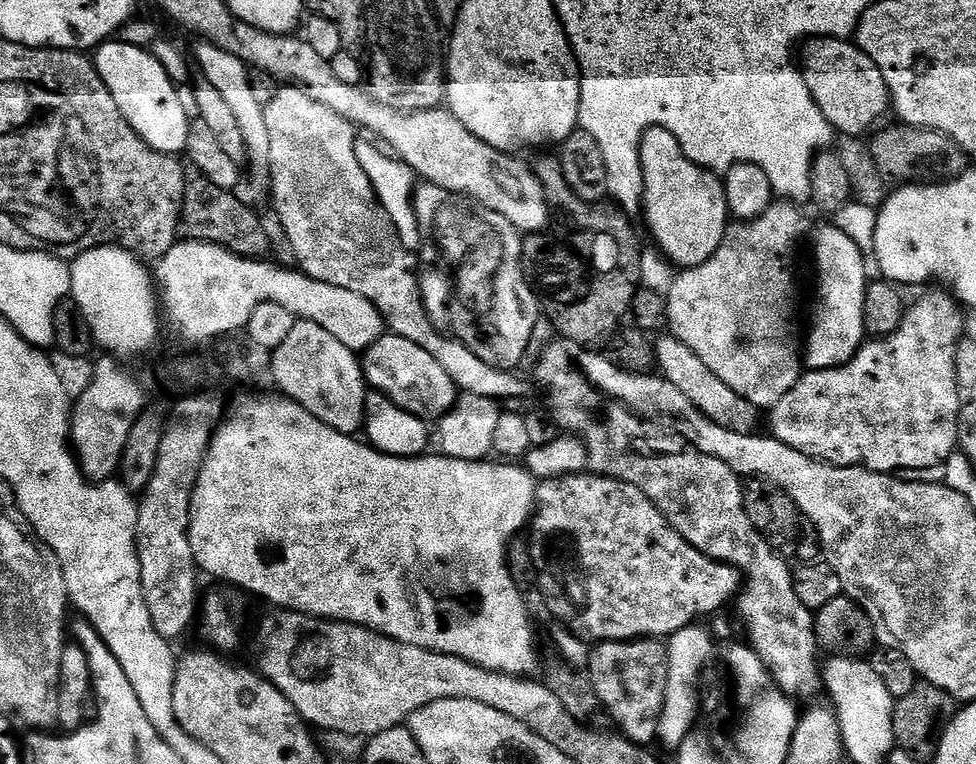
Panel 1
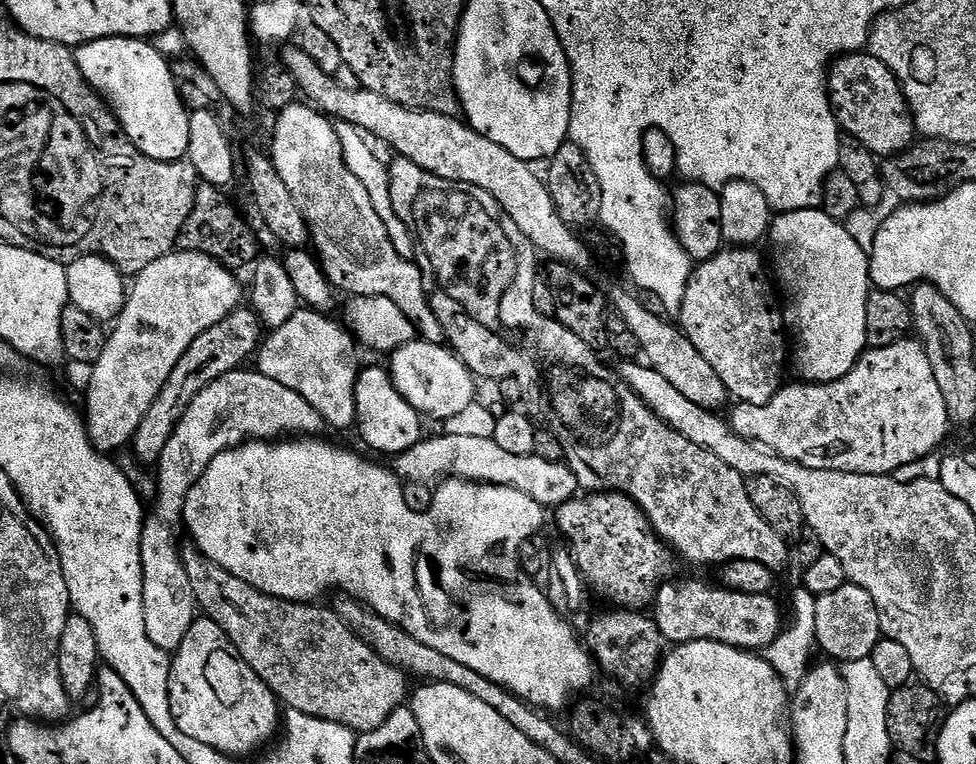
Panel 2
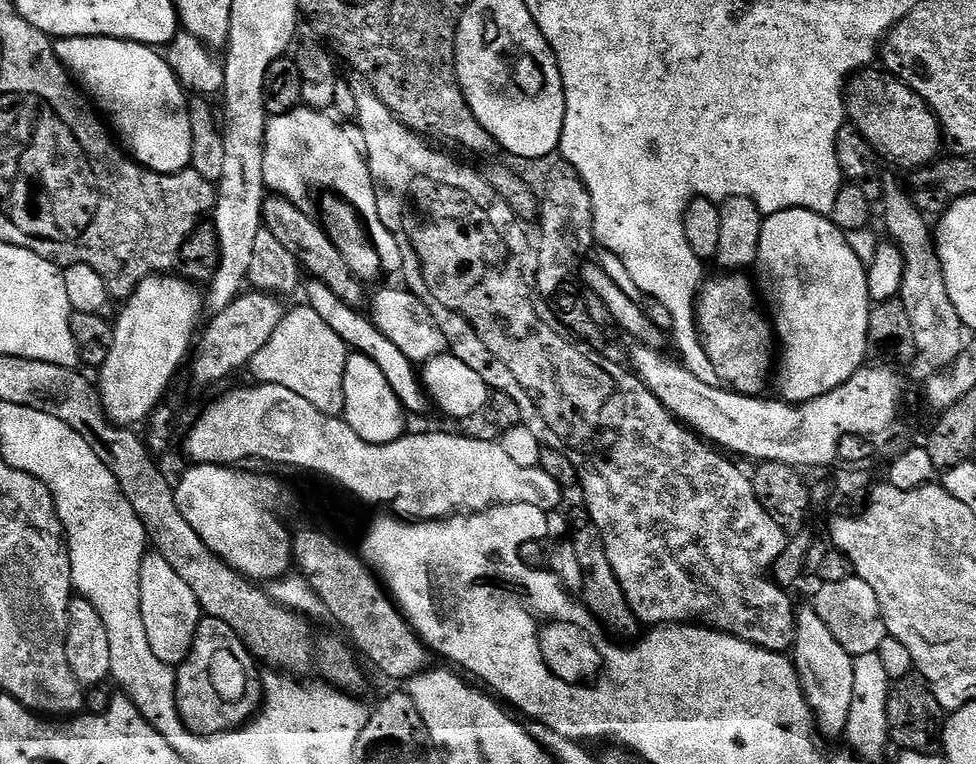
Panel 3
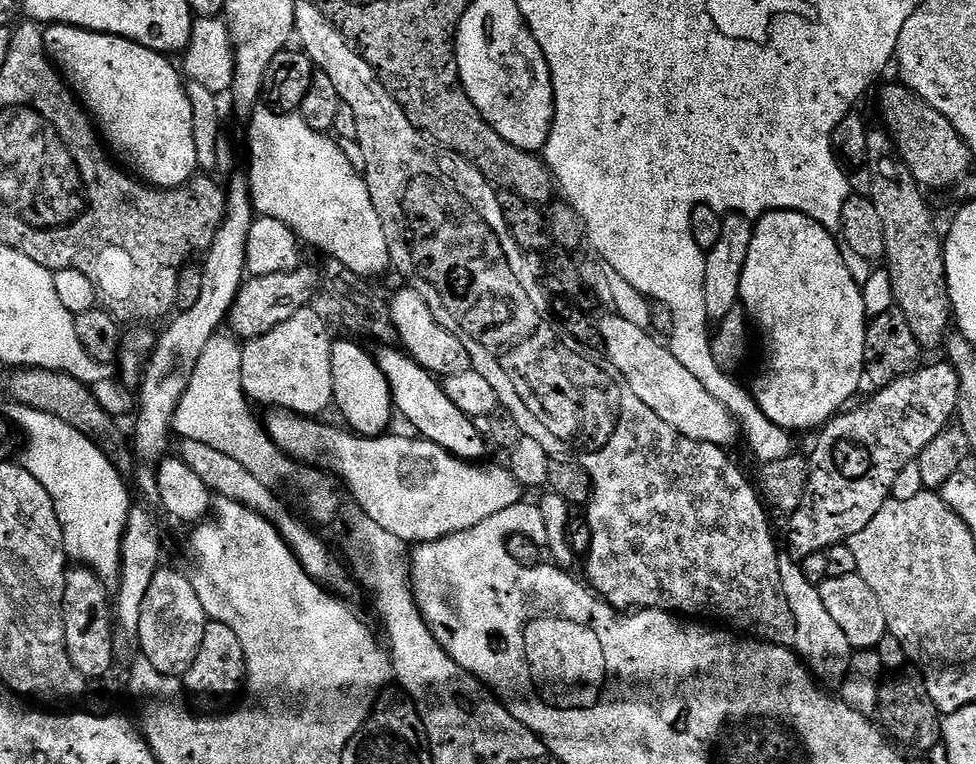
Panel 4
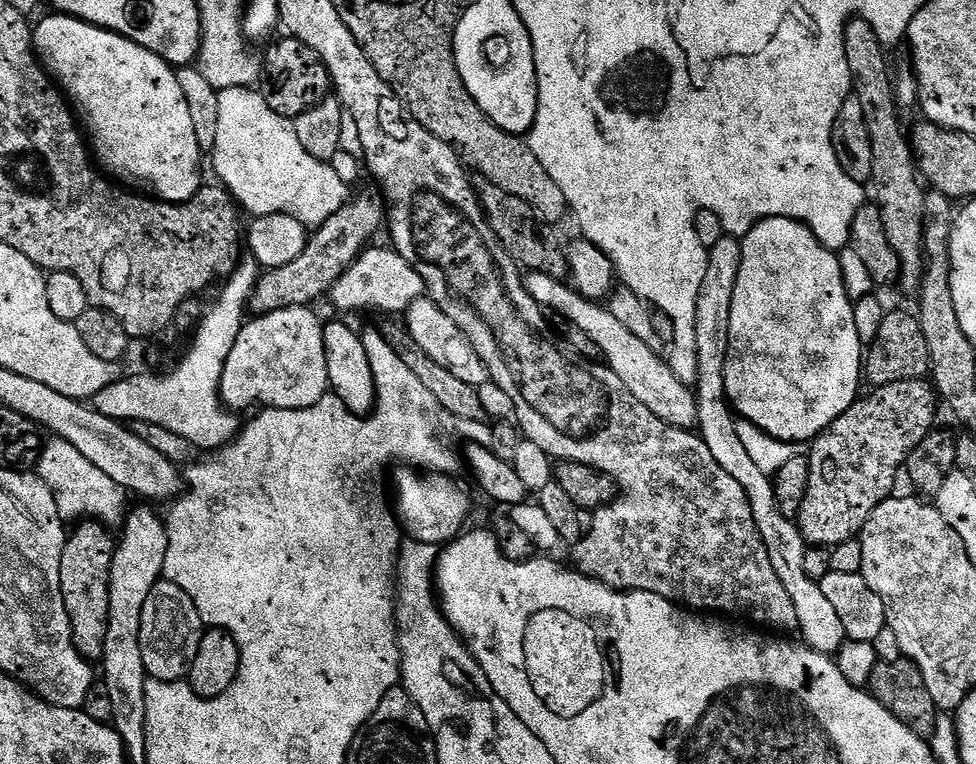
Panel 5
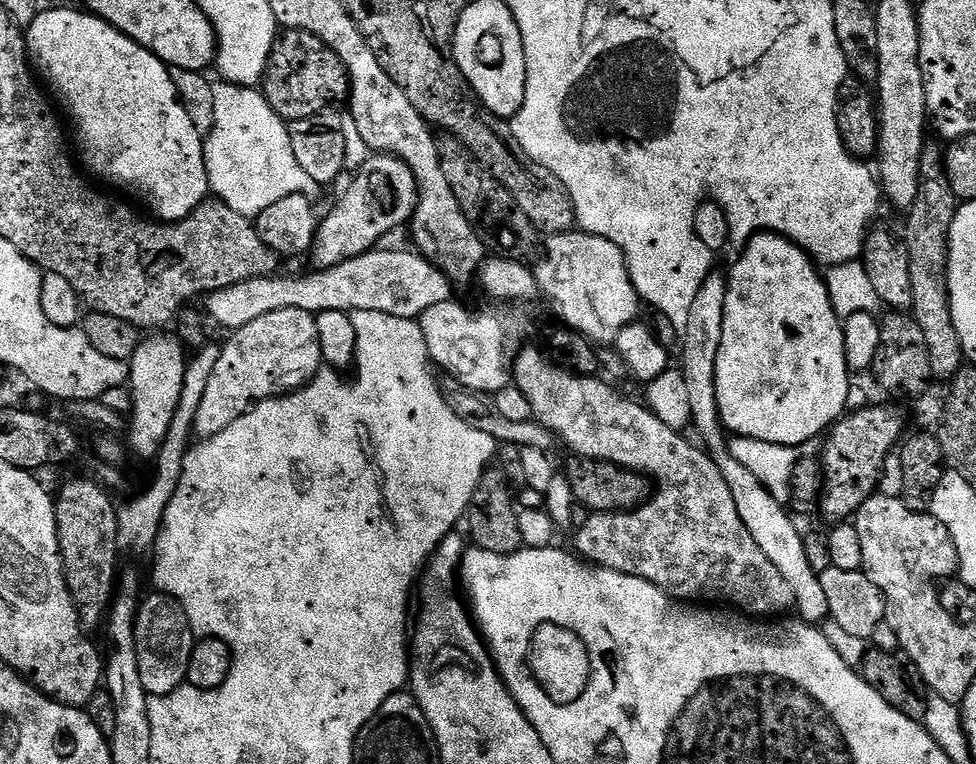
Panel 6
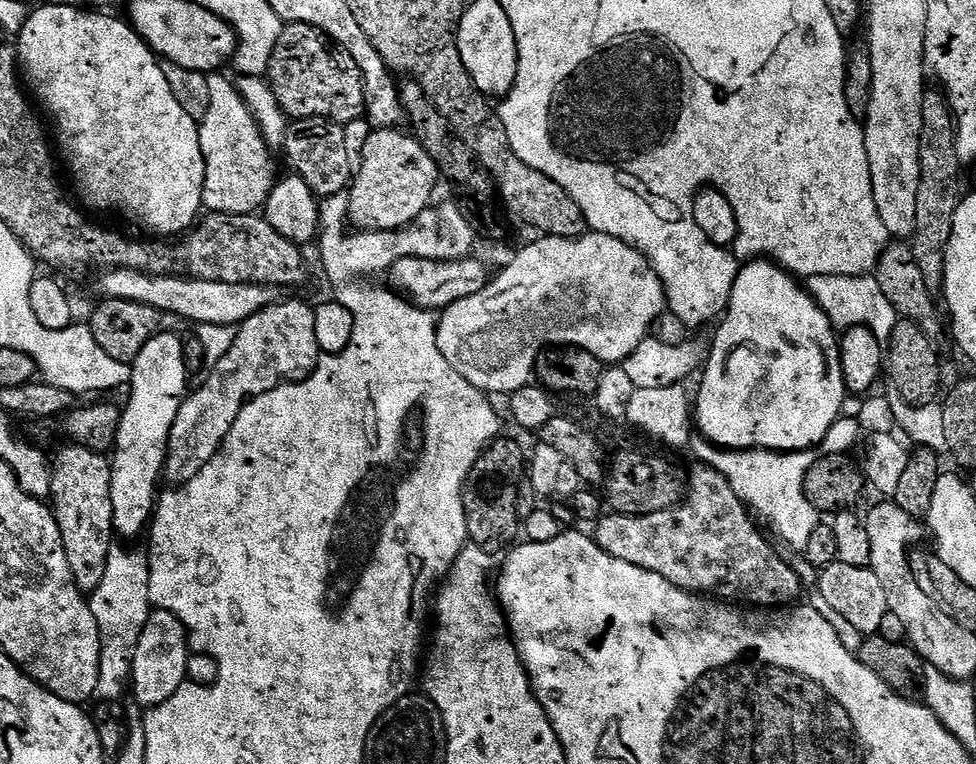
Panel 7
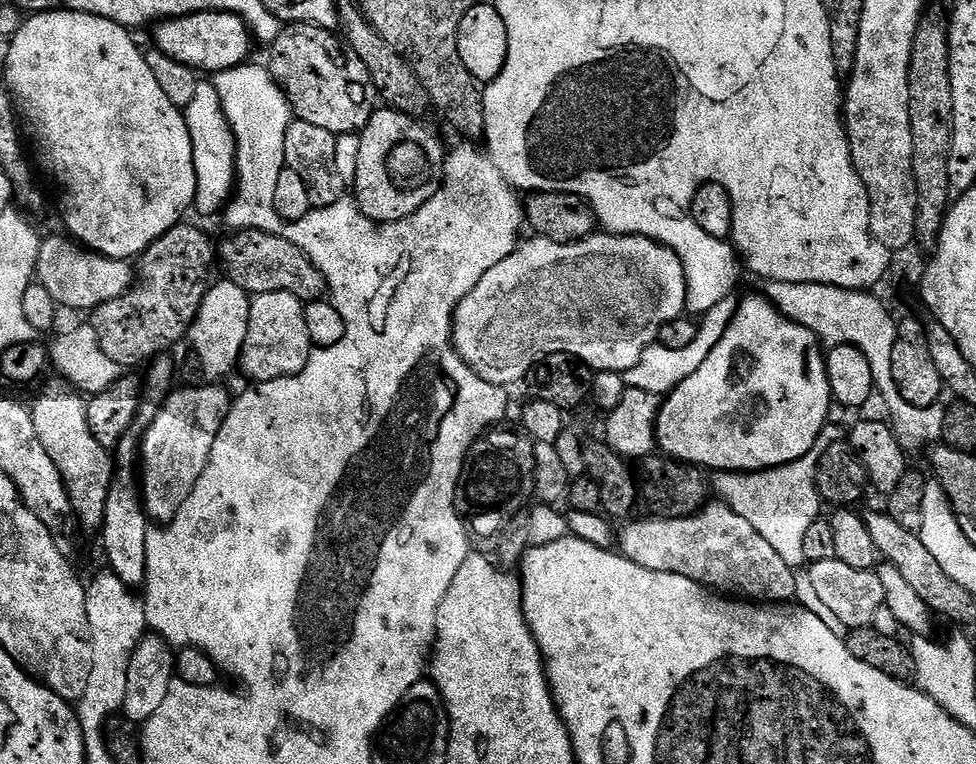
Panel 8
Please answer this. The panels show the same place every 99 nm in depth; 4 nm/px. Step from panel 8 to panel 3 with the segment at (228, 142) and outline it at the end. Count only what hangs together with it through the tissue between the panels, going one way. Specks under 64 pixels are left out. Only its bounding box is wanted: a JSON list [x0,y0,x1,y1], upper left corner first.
[264,106,402,274]

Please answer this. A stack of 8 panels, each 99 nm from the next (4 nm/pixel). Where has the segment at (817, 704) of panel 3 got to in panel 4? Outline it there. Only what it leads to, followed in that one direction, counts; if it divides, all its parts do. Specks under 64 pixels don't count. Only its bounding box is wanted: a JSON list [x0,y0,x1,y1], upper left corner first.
[779,558,854,686]

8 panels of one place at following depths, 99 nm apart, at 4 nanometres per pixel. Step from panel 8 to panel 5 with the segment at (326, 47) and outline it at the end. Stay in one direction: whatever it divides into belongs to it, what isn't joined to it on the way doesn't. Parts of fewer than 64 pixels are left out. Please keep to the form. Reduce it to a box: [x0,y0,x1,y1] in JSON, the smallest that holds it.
[262,38,330,118]

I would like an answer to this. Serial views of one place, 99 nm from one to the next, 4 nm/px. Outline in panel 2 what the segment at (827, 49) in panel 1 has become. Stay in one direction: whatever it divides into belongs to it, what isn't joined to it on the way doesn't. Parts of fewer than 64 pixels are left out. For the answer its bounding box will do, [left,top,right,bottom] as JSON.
[828,51,917,158]

